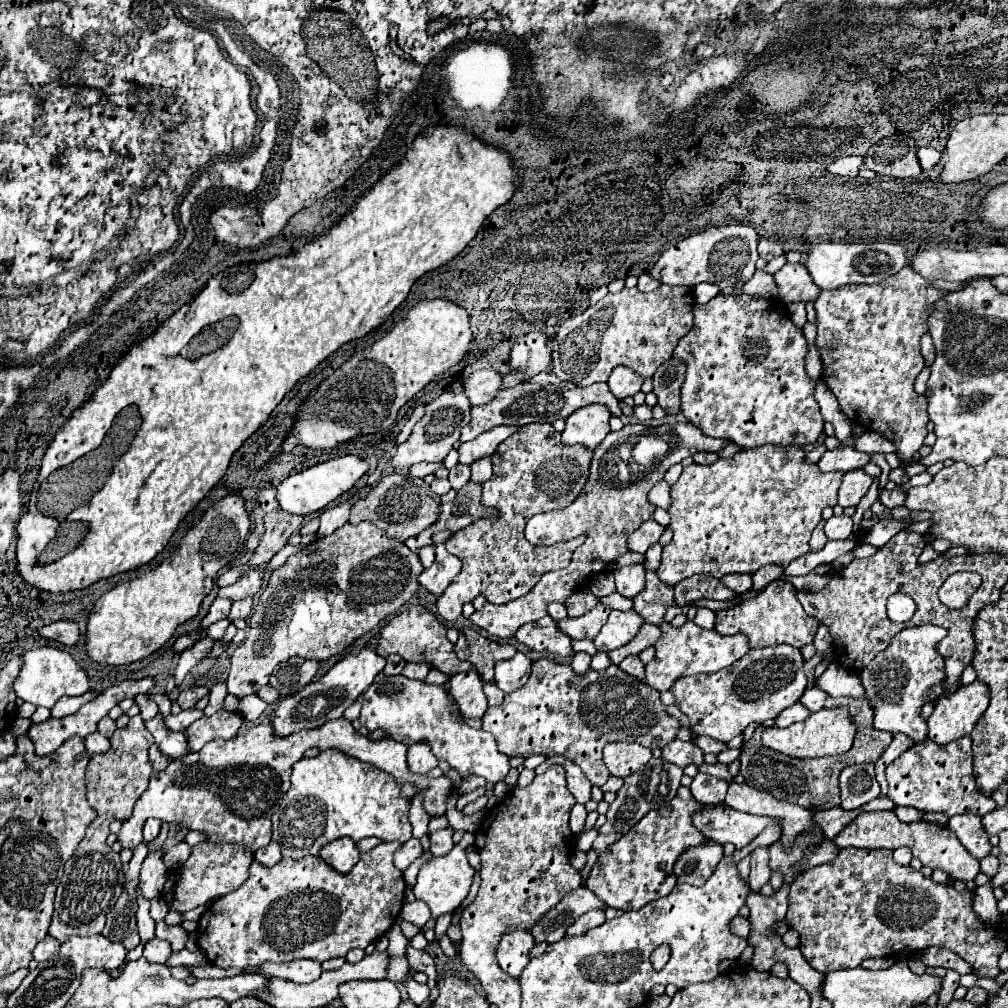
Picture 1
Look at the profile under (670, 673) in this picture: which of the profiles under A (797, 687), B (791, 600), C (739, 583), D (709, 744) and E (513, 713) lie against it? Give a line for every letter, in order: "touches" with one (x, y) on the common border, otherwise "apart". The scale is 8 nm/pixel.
A: touches (708, 672)
B: touches (733, 634)
C: apart
D: apart
E: touches (652, 686)

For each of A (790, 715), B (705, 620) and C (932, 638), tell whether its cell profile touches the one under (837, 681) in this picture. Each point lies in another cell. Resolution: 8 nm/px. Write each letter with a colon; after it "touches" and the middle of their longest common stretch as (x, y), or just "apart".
A: apart
B: apart
C: touches (863, 686)

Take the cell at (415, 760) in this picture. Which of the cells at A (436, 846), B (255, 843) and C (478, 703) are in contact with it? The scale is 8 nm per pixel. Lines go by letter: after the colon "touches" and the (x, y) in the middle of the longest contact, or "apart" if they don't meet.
A: apart
B: touches (408, 766)
C: apart

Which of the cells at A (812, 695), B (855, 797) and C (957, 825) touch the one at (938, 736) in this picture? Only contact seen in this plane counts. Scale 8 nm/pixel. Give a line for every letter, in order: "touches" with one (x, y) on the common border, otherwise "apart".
A: apart
B: apart
C: apart

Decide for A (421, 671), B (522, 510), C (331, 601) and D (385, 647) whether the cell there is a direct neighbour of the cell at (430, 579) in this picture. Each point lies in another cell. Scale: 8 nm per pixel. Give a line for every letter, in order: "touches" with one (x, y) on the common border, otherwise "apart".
A: apart
B: touches (456, 574)
C: touches (418, 576)
D: apart

